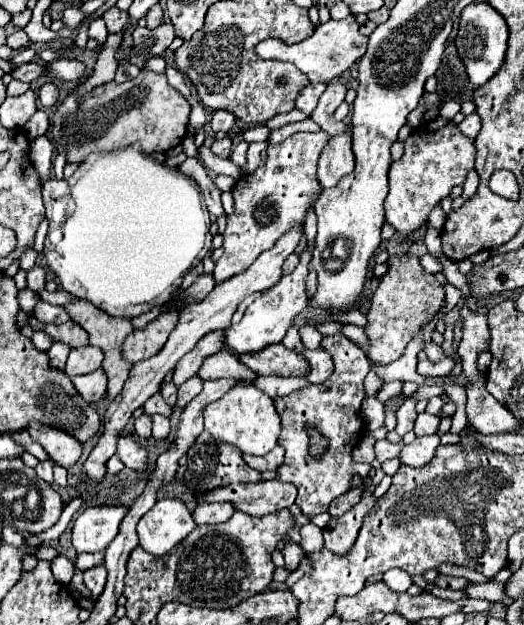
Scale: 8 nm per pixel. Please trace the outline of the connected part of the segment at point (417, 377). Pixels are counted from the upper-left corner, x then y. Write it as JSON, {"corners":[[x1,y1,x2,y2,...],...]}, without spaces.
{"corners":[[429,318,421,327,417,335,408,343,406,351,402,353,400,359,396,359,396,363,392,365,386,365,384,369,378,369,380,377,384,377,384,381,394,381,394,379,400,379,400,381,414,381,416,385,424,387,424,385,444,385,444,383,454,383,454,385,460,385,460,387,468,387,468,379,464,373,460,375,446,375,446,377,438,377,438,379,426,379,422,377,416,366,418,363,417,354,423,350,423,329,430,323,433,318]]}

